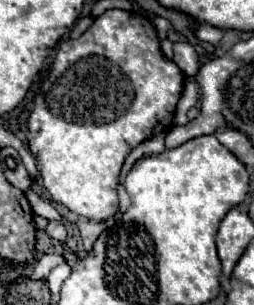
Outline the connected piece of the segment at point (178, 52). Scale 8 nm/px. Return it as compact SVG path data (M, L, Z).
M174 42L172 60L188 76L194 76L198 72L198 56L196 56L196 50L192 48L192 44L188 44L188 42Z

